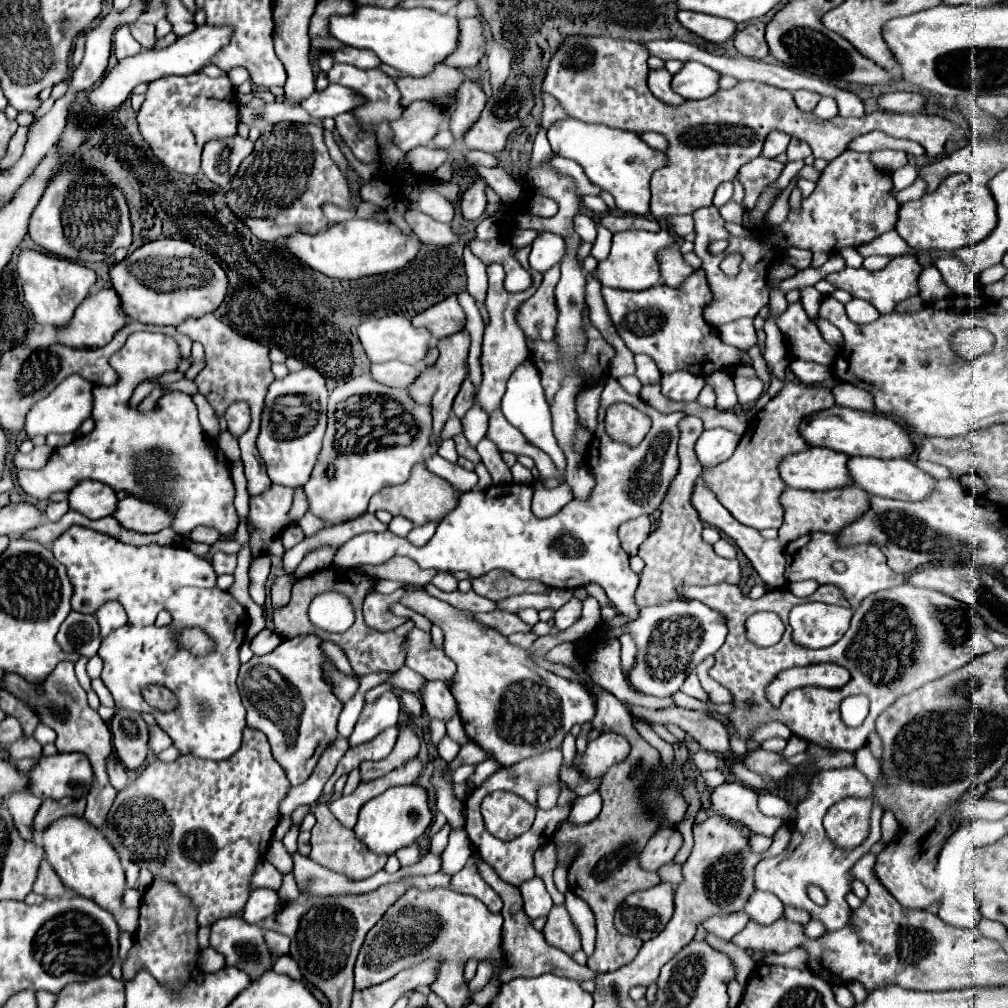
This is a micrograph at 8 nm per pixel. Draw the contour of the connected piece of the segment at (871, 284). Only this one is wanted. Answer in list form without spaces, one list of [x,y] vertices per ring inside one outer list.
[[[898,256],[898,258],[892,258],[886,268],[878,270],[878,272],[868,272],[864,268],[846,268],[842,272],[834,272],[834,274],[828,274],[826,280],[836,284],[838,288],[850,292],[854,298],[862,298],[866,302],[870,302],[880,314],[888,314],[896,308],[898,302],[910,298],[910,296],[916,296],[918,294],[918,276],[922,272],[922,266],[918,262],[916,256]]]

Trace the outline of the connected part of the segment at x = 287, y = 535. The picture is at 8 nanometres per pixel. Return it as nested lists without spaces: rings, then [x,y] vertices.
[[[290,525],[286,527],[286,530],[282,532],[280,539],[282,540],[283,546],[286,550],[294,547],[296,544],[304,539],[304,534],[299,525]]]

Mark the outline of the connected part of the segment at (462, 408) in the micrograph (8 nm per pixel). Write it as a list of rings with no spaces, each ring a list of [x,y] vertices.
[[[466,378],[466,380],[462,382],[460,392],[458,392],[456,398],[454,398],[454,414],[456,414],[458,418],[464,418],[464,414],[472,408],[472,404],[474,404],[474,394],[476,394],[476,388],[474,388],[474,384],[470,382],[470,378]]]

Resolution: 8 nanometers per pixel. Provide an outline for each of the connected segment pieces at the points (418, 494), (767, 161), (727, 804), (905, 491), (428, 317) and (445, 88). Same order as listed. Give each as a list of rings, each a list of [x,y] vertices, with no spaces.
[[[418,464],[418,466],[414,466],[412,476],[404,484],[392,486],[392,488],[384,488],[376,496],[372,496],[370,506],[368,506],[366,512],[374,514],[378,510],[388,510],[390,514],[404,516],[404,518],[412,520],[416,526],[422,526],[422,524],[426,524],[430,520],[440,522],[448,512],[452,512],[456,508],[456,502],[460,500],[460,496],[462,496],[462,492],[456,490],[454,486],[450,486],[450,482],[430,474],[424,464]]]
[[[758,156],[740,168],[738,177],[746,190],[744,196],[746,210],[752,210],[752,206],[756,206],[762,190],[770,188],[776,182],[776,178],[782,174],[782,168],[784,168],[782,162],[764,156]]]
[[[728,782],[714,788],[710,796],[710,812],[744,824],[756,834],[774,836],[778,830],[778,818],[764,816],[758,810],[758,792],[746,788],[742,782]]]
[[[852,458],[848,462],[848,470],[852,480],[862,486],[868,494],[872,496],[882,496],[882,498],[896,498],[896,500],[906,500],[906,502],[916,502],[928,498],[928,494],[936,492],[936,478],[920,470],[914,462],[910,460],[880,460],[880,458]]]
[[[456,296],[446,298],[444,302],[438,302],[436,306],[420,312],[418,316],[412,318],[414,326],[424,326],[428,328],[434,338],[446,338],[450,334],[456,334],[464,328],[466,316],[464,310],[460,308]]]
[[[446,64],[436,66],[436,70],[424,78],[402,76],[396,80],[402,94],[402,106],[412,104],[414,100],[428,100],[434,104],[456,104],[456,90],[460,88],[460,82],[464,82],[464,74]]]

